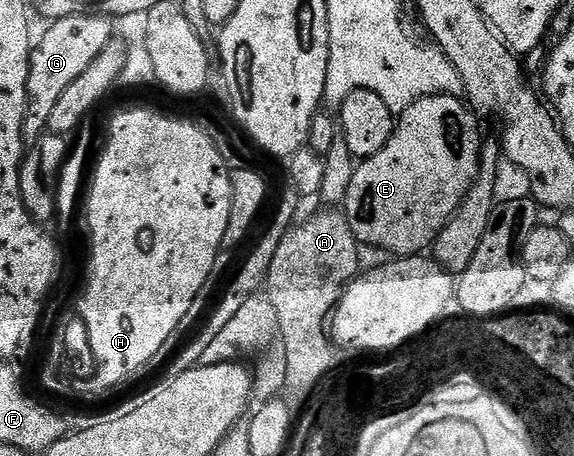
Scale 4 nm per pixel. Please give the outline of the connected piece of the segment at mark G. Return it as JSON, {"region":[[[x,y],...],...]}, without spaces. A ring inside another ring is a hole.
{"region":[[[71,16],[53,21],[33,47],[27,70],[27,108],[23,120],[25,147],[32,147],[47,129],[50,113],[62,93],[80,77],[94,60],[112,42],[113,21],[105,16]]]}

